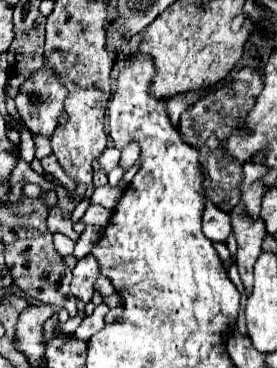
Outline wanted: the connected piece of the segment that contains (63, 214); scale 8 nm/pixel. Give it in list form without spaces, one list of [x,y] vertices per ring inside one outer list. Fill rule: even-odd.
[[[79,195],[75,198],[73,203],[65,210],[59,209],[57,205],[49,211],[49,217],[47,217],[47,227],[51,233],[63,233],[67,237],[71,237],[73,241],[77,241],[77,233],[73,231],[73,223],[71,223],[71,217],[75,207],[83,200],[84,195]]]

